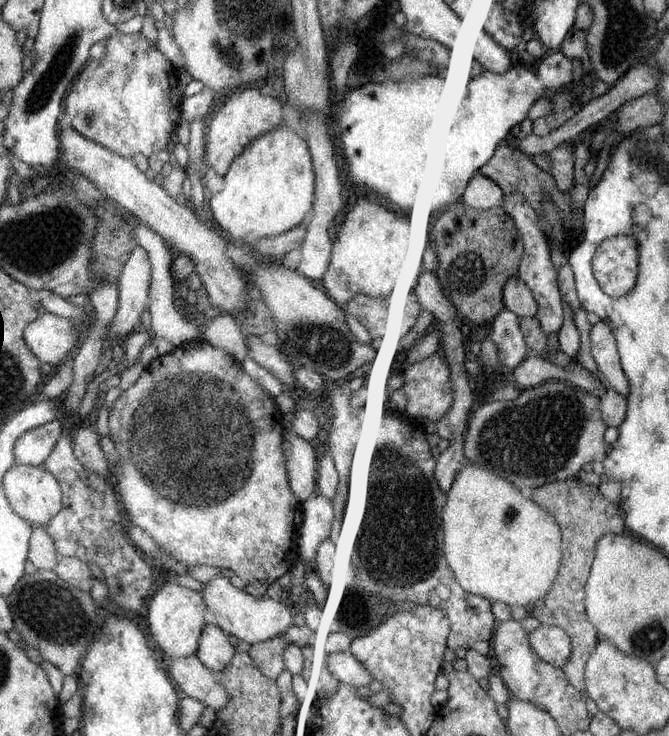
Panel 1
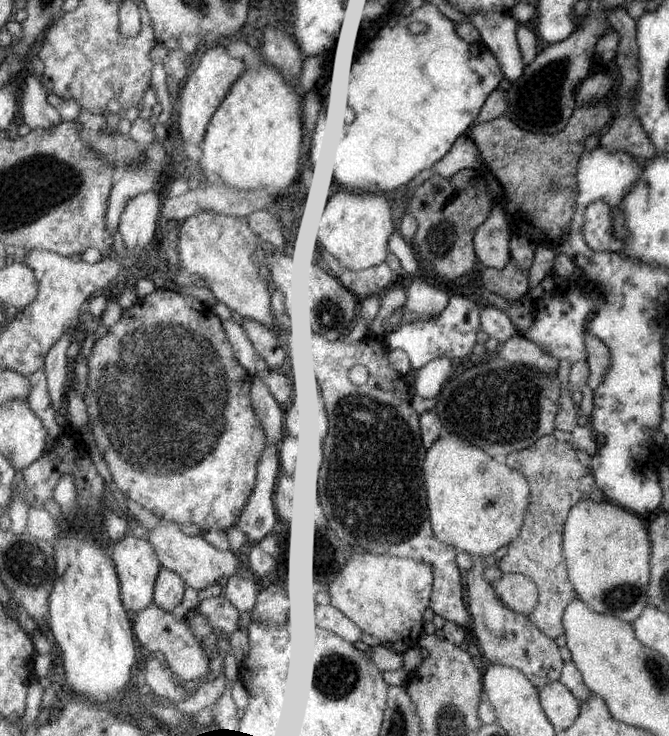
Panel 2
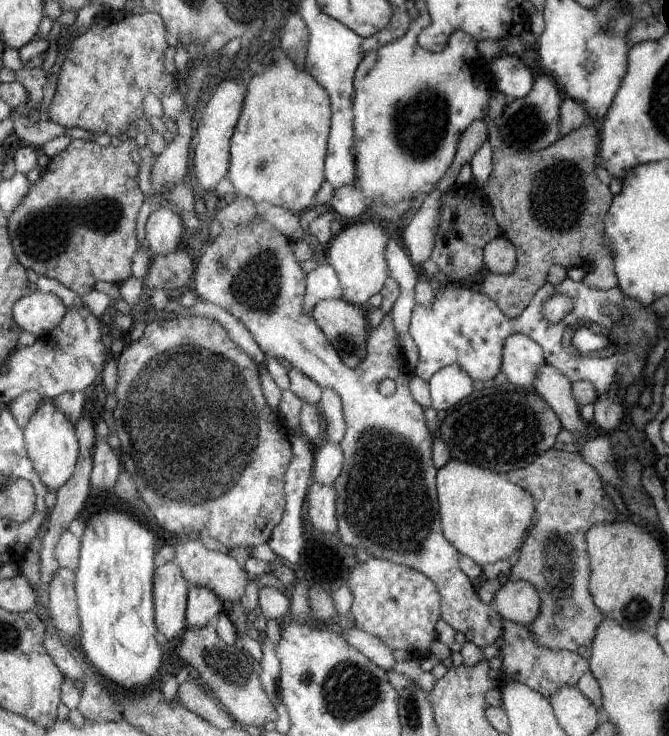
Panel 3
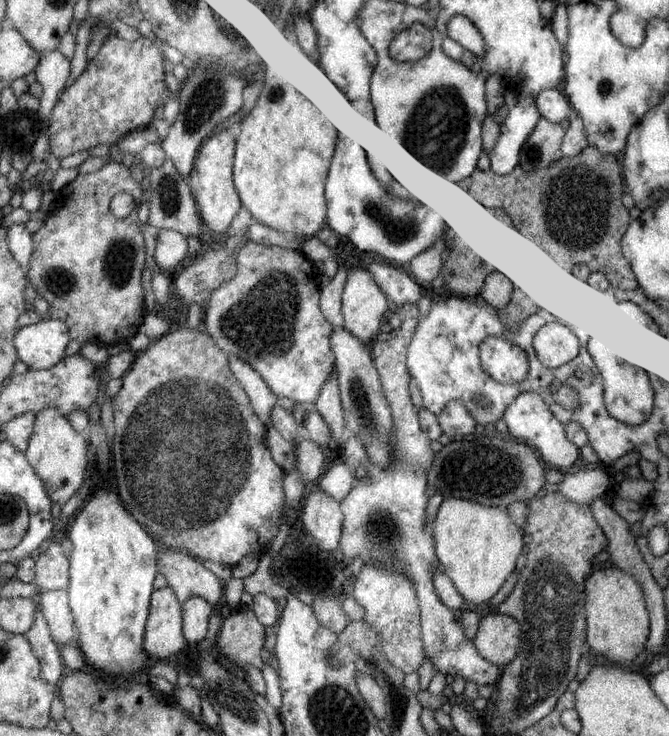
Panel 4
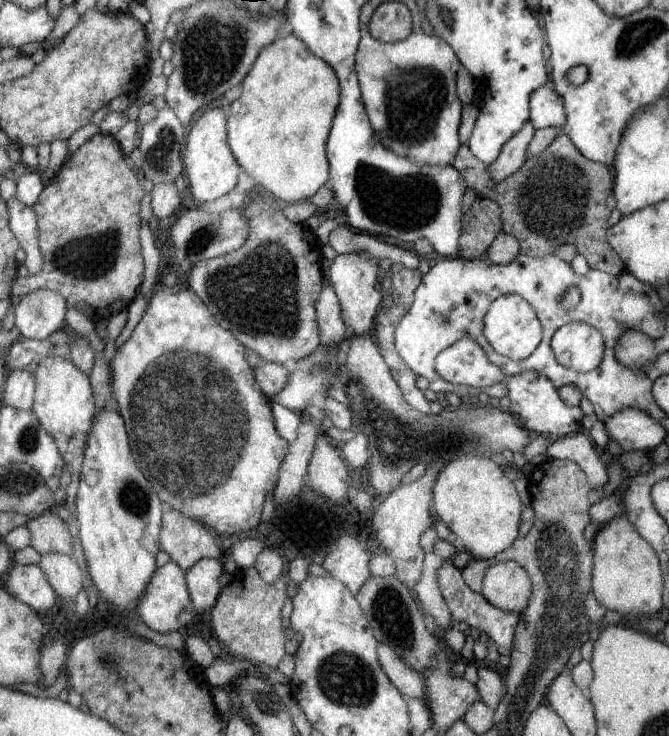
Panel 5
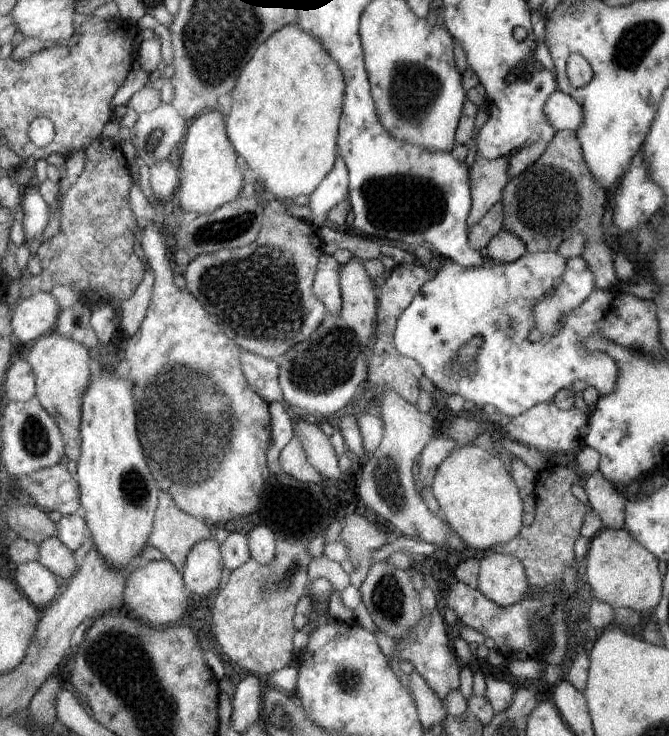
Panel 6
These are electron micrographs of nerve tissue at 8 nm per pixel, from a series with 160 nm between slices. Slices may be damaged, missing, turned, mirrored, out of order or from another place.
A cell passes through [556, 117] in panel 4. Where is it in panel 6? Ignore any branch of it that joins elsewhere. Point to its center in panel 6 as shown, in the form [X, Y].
[566, 114]

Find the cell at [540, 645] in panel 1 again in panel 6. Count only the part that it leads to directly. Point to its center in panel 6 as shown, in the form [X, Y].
[502, 579]

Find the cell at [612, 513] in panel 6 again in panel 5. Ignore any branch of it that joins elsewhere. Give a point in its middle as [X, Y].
[577, 447]

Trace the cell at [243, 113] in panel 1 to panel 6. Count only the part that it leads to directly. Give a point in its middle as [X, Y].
[209, 176]

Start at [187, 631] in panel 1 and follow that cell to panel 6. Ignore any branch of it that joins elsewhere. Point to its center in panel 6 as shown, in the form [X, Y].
[157, 594]

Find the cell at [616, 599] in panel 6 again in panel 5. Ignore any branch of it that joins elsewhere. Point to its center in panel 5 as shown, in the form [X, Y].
[627, 577]

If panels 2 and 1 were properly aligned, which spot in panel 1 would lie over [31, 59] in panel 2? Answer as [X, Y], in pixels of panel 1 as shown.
[54, 101]

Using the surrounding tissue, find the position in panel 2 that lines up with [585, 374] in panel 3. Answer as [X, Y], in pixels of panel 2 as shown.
[573, 361]

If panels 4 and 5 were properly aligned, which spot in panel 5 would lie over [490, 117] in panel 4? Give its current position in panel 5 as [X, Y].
[471, 105]

